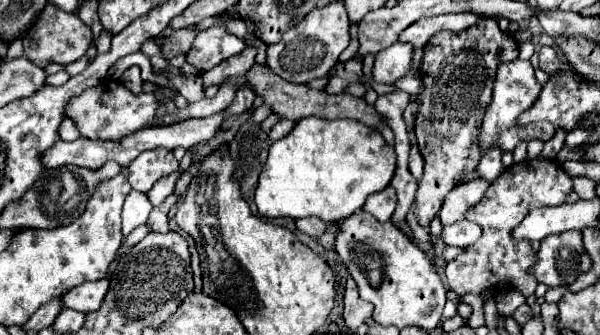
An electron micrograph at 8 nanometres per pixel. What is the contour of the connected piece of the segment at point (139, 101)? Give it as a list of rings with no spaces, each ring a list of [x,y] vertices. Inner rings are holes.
[[[105,78],[95,88],[87,88],[79,96],[75,96],[67,106],[67,116],[77,122],[79,132],[91,140],[121,140],[123,136],[131,136],[139,128],[147,128],[155,120],[155,110],[159,108],[159,98],[155,92],[133,94],[121,82]],[[111,136],[111,138],[101,138]]]

